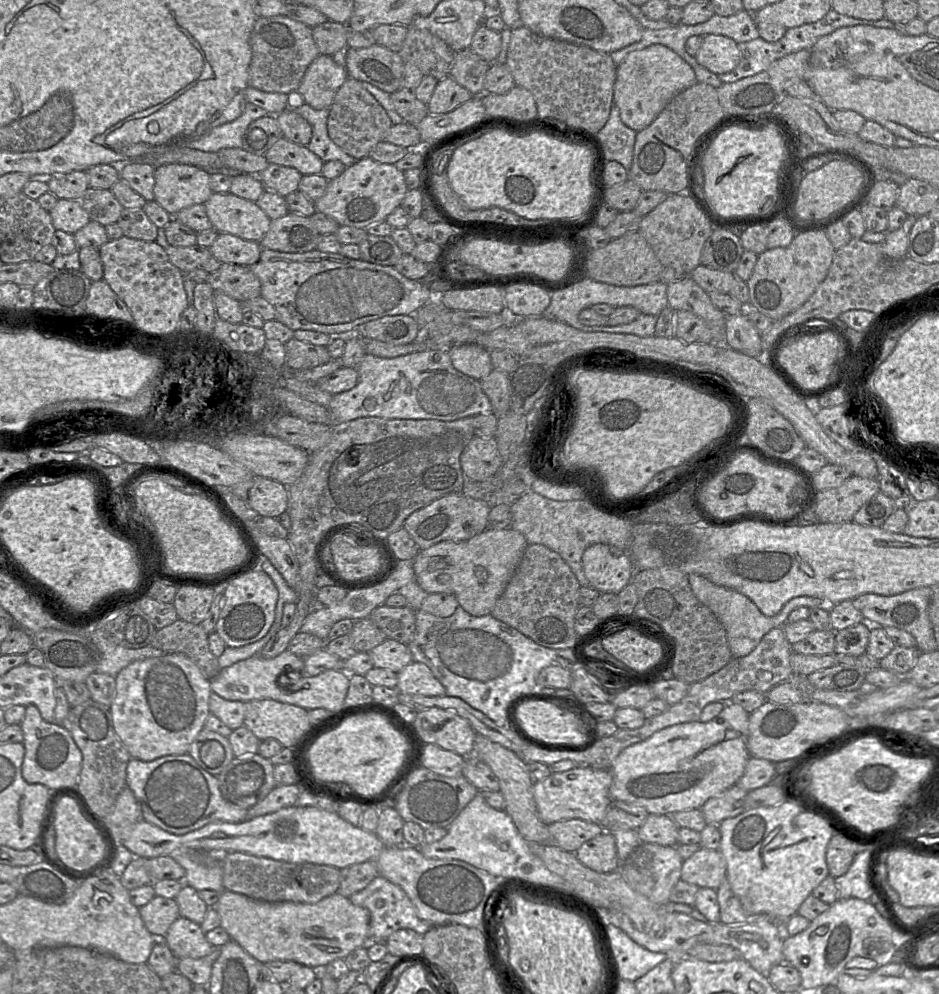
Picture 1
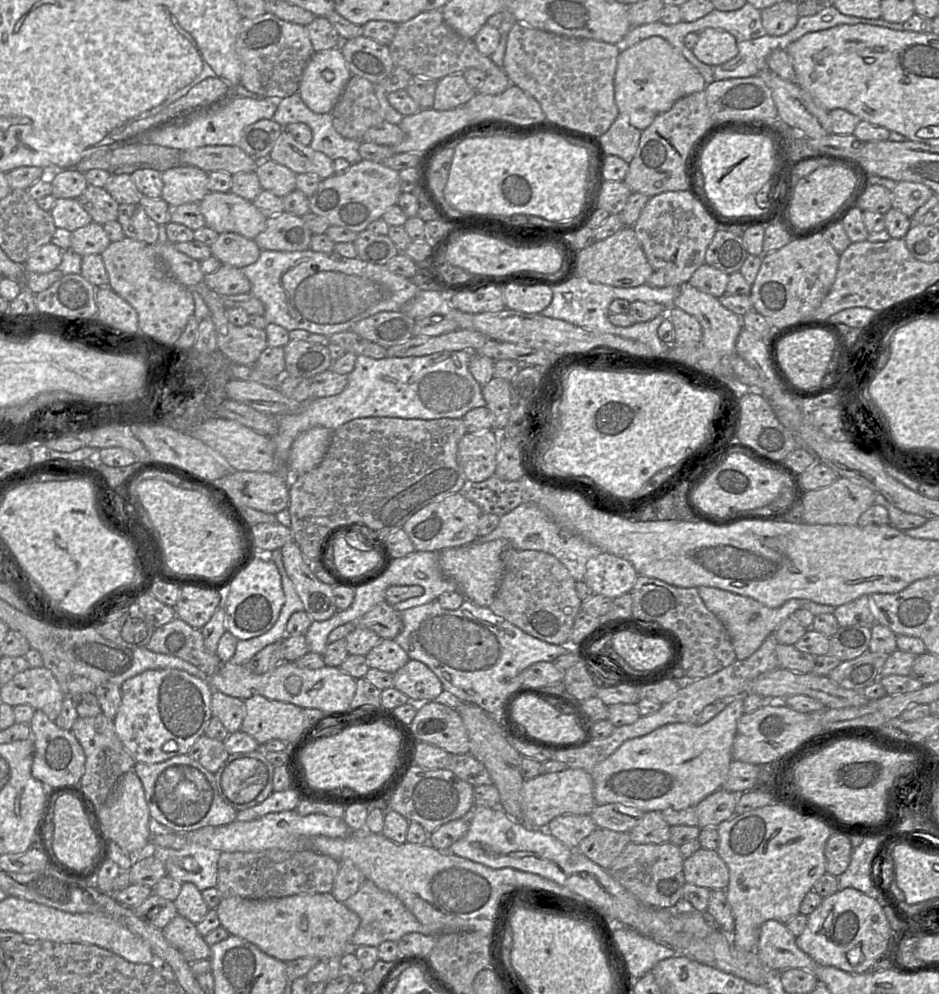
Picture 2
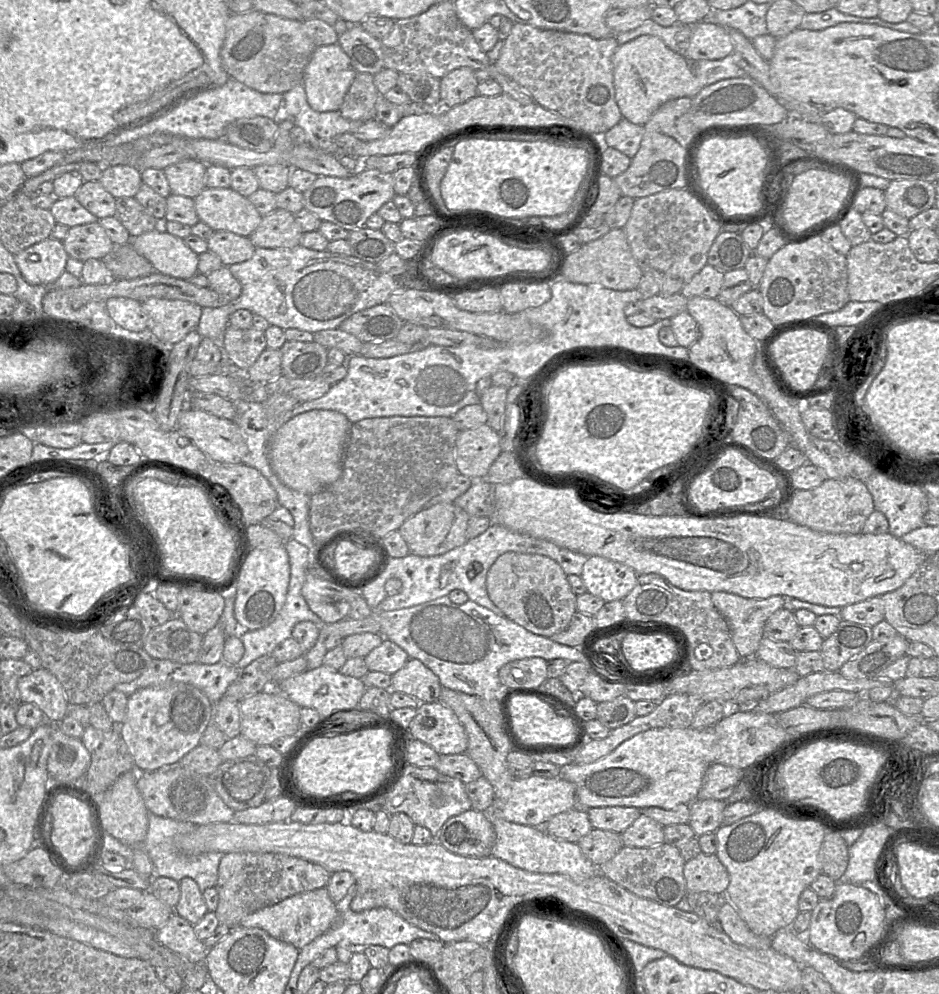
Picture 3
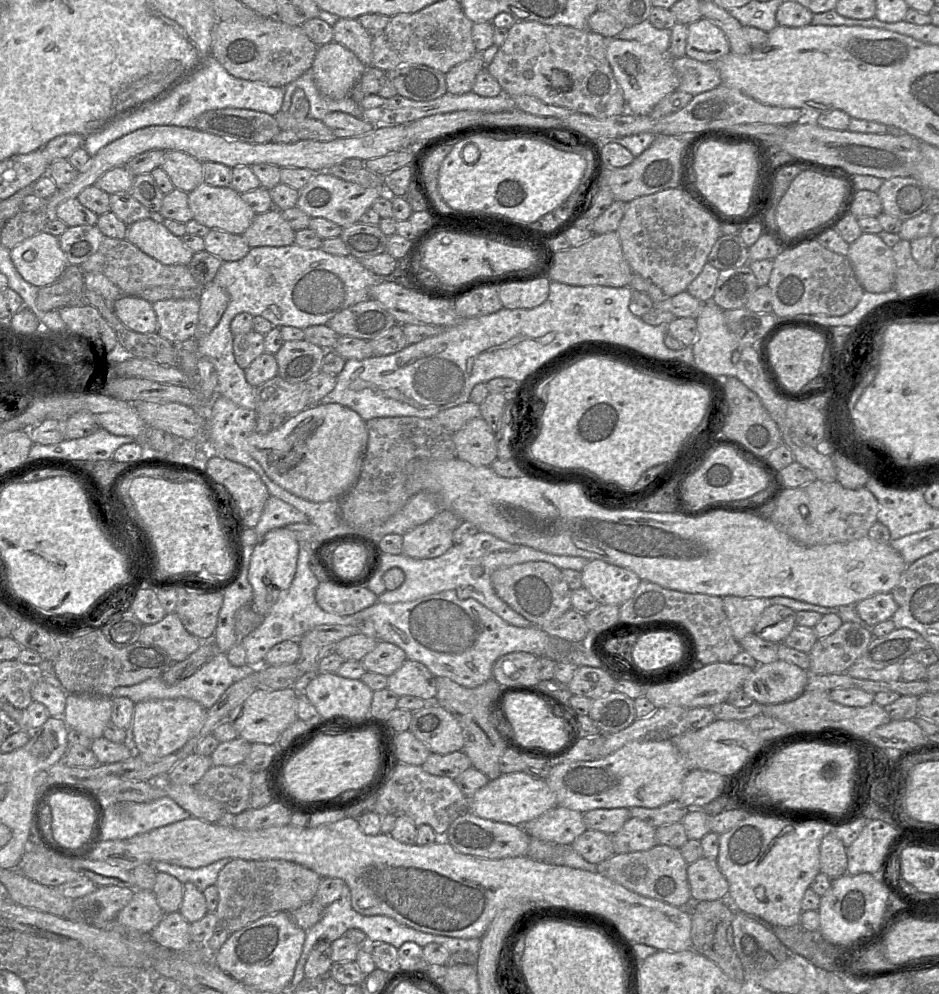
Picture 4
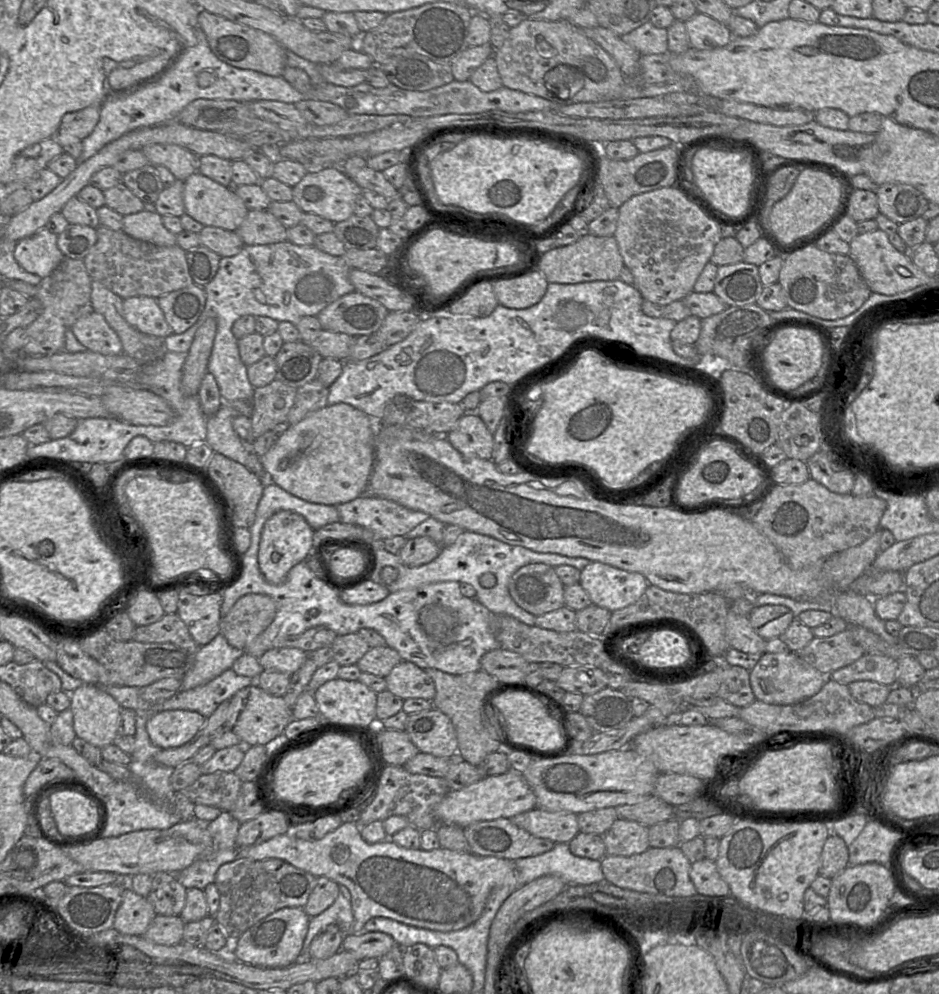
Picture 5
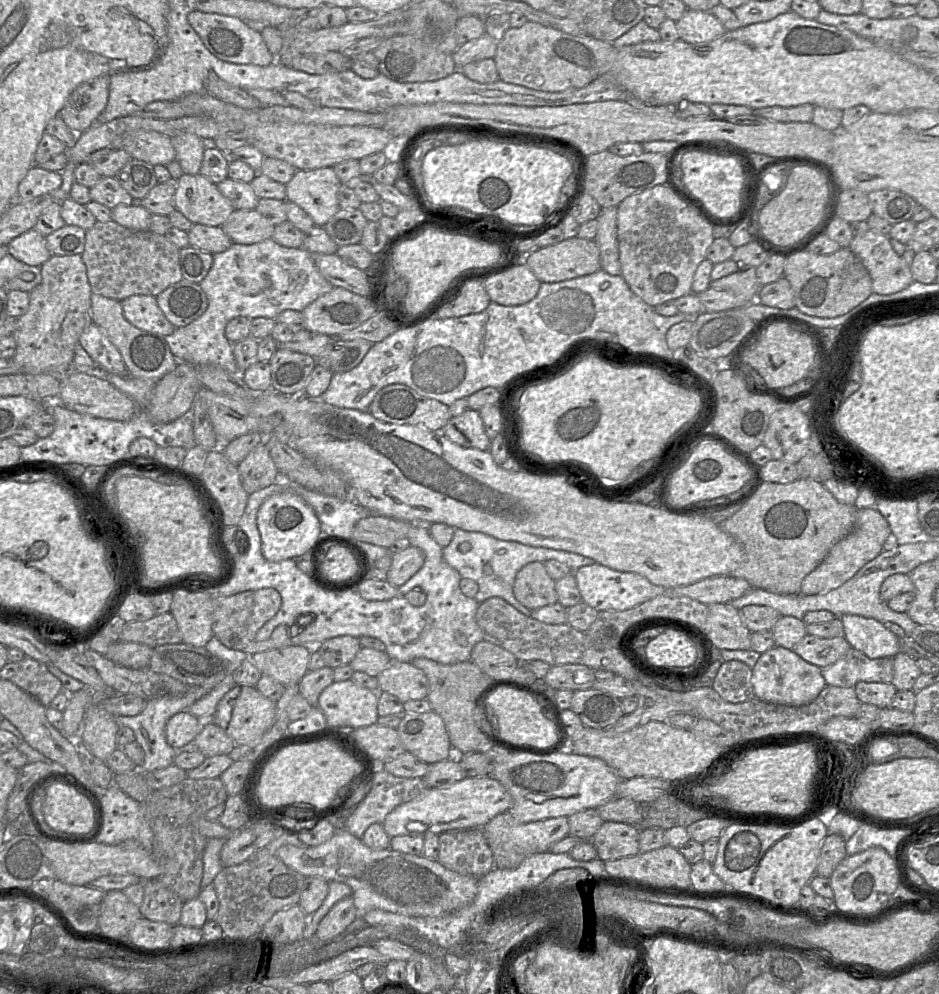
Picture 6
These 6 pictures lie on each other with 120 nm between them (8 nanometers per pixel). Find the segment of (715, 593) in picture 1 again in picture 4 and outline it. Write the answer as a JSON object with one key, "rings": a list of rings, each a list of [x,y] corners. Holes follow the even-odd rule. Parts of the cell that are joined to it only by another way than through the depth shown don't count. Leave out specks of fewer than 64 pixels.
{"rings":[[[725,596],[722,600],[729,626],[738,642],[746,635],[754,633],[761,614],[771,605],[769,598]]]}

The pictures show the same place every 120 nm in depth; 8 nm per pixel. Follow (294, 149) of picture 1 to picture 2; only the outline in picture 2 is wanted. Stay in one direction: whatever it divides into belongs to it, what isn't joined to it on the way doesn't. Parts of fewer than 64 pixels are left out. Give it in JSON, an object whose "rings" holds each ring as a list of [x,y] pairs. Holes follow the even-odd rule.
{"rings":[[[282,130],[276,139],[269,158],[296,174],[306,173],[326,179],[334,175],[334,163],[326,154],[298,142],[291,133]]]}

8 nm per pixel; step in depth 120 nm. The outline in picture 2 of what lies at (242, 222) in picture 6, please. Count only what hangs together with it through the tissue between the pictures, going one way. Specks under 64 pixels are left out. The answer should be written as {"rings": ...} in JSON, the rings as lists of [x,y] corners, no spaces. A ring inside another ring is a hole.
{"rings":[[[283,211],[267,217],[265,229],[254,241],[261,250],[302,251],[310,249],[312,236],[300,216]]]}

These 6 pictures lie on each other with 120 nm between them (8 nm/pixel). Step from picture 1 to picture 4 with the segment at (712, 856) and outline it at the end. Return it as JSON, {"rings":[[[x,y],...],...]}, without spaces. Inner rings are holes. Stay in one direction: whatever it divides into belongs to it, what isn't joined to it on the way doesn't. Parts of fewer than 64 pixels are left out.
{"rings":[[[702,857],[687,868],[691,898],[695,902],[727,899],[729,884],[716,860]]]}

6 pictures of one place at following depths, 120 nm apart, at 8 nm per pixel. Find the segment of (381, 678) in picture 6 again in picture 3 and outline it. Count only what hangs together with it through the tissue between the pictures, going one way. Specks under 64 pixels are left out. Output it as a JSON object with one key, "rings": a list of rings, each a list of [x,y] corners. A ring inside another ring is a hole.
{"rings":[[[410,658],[392,675],[390,691],[412,696],[419,703],[439,701],[442,685],[438,676],[422,661]]]}

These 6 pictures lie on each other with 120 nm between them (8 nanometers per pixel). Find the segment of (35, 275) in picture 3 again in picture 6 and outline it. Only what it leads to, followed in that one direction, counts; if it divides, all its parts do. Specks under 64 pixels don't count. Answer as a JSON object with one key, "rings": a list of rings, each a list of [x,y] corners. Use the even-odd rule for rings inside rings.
{"rings":[[[31,229],[8,244],[8,254],[27,265],[42,266],[52,255],[47,248],[45,237]]]}

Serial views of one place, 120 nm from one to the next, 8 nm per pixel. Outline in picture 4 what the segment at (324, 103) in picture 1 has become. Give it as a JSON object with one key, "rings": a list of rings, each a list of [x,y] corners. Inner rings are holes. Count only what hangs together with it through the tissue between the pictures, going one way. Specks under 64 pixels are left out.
{"rings":[[[335,41],[318,46],[311,66],[319,92],[334,100],[348,96],[366,68],[351,50]]]}

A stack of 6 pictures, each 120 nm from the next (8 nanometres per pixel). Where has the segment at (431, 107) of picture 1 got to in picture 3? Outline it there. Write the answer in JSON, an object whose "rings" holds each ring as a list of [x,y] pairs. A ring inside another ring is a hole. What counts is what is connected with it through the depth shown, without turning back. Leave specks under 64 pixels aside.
{"rings":[[[461,67],[440,79],[442,108],[452,108],[478,95],[478,81],[474,71],[468,67]]]}

